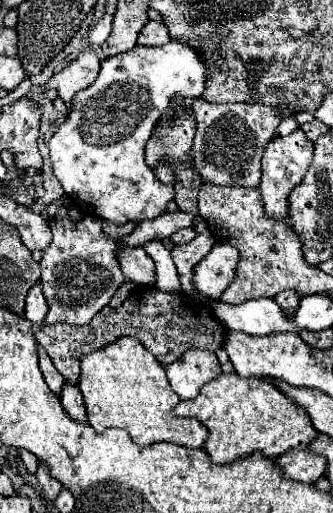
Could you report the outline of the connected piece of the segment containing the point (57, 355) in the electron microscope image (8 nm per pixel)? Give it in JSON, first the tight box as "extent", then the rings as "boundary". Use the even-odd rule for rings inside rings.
{"extent":[35,285,227,385],"boundary":[[[137,285],[125,303],[119,309],[103,309],[97,313],[87,325],[67,325],[67,323],[53,323],[35,329],[37,343],[49,353],[57,371],[65,377],[67,383],[77,385],[81,369],[79,361],[83,355],[99,351],[101,347],[121,339],[121,337],[137,337],[161,365],[169,365],[177,361],[187,349],[199,347],[207,351],[217,351],[223,347],[227,329],[217,321],[211,309],[211,301],[205,297],[187,297],[183,291],[163,293],[155,285]]]}

